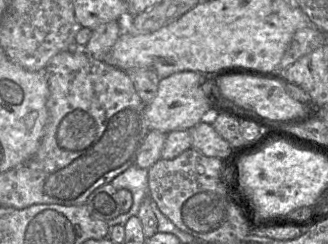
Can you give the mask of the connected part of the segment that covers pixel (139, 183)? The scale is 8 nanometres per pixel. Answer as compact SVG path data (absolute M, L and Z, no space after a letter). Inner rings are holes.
M133 164L124 172L116 176L111 185L116 189L127 189L132 193L133 204L129 211L119 219L107 222L109 227L114 225L125 225L129 218L137 216L140 205L146 196L149 196L148 169L142 169Z

